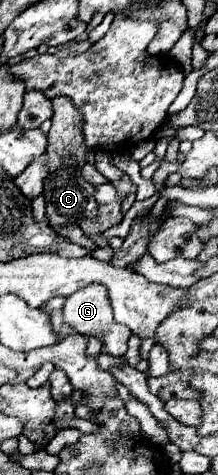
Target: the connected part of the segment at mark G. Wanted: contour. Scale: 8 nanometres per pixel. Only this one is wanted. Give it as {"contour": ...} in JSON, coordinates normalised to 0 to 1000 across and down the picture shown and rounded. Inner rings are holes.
{"contour":[[[417,596],[408,604],[381,604],[298,629],[289,680],[335,688],[362,705],[408,705],[408,709],[454,714],[472,726],[463,739],[491,747],[537,752],[537,747],[573,747],[573,739],[583,739],[583,714],[592,714],[601,697],[518,676],[518,659],[500,646],[500,625],[482,621],[482,604],[463,604],[445,596]]]}

